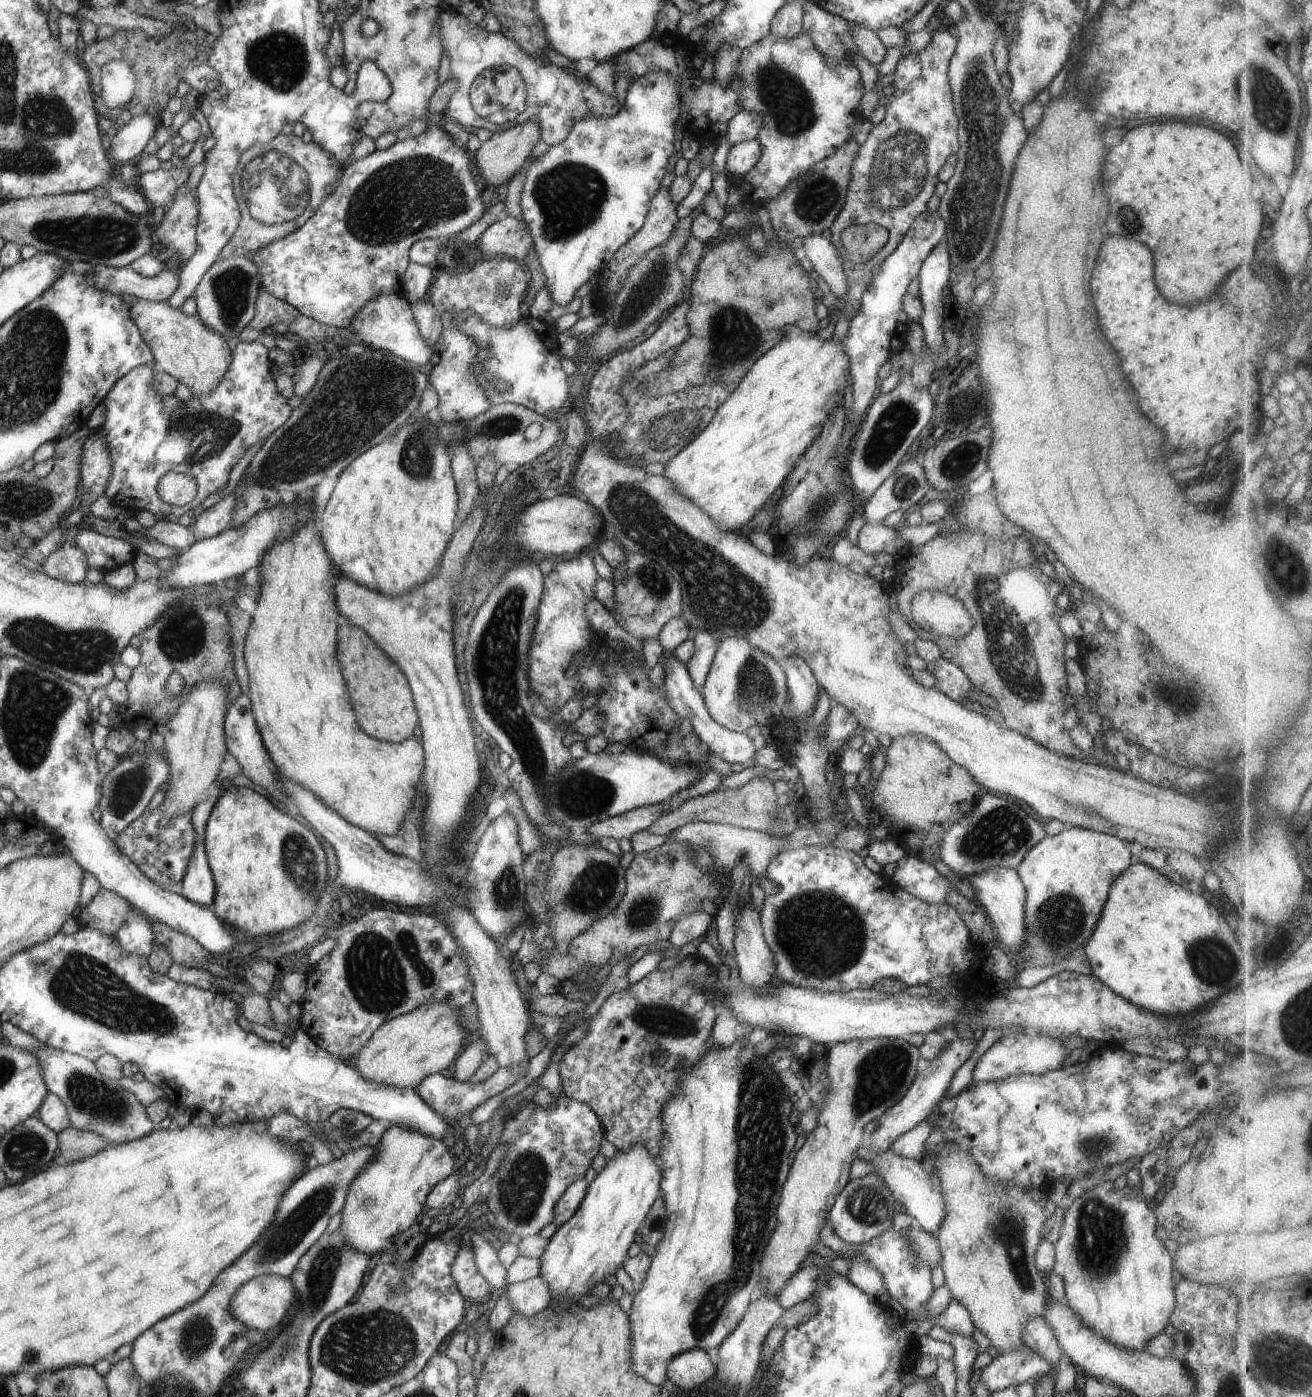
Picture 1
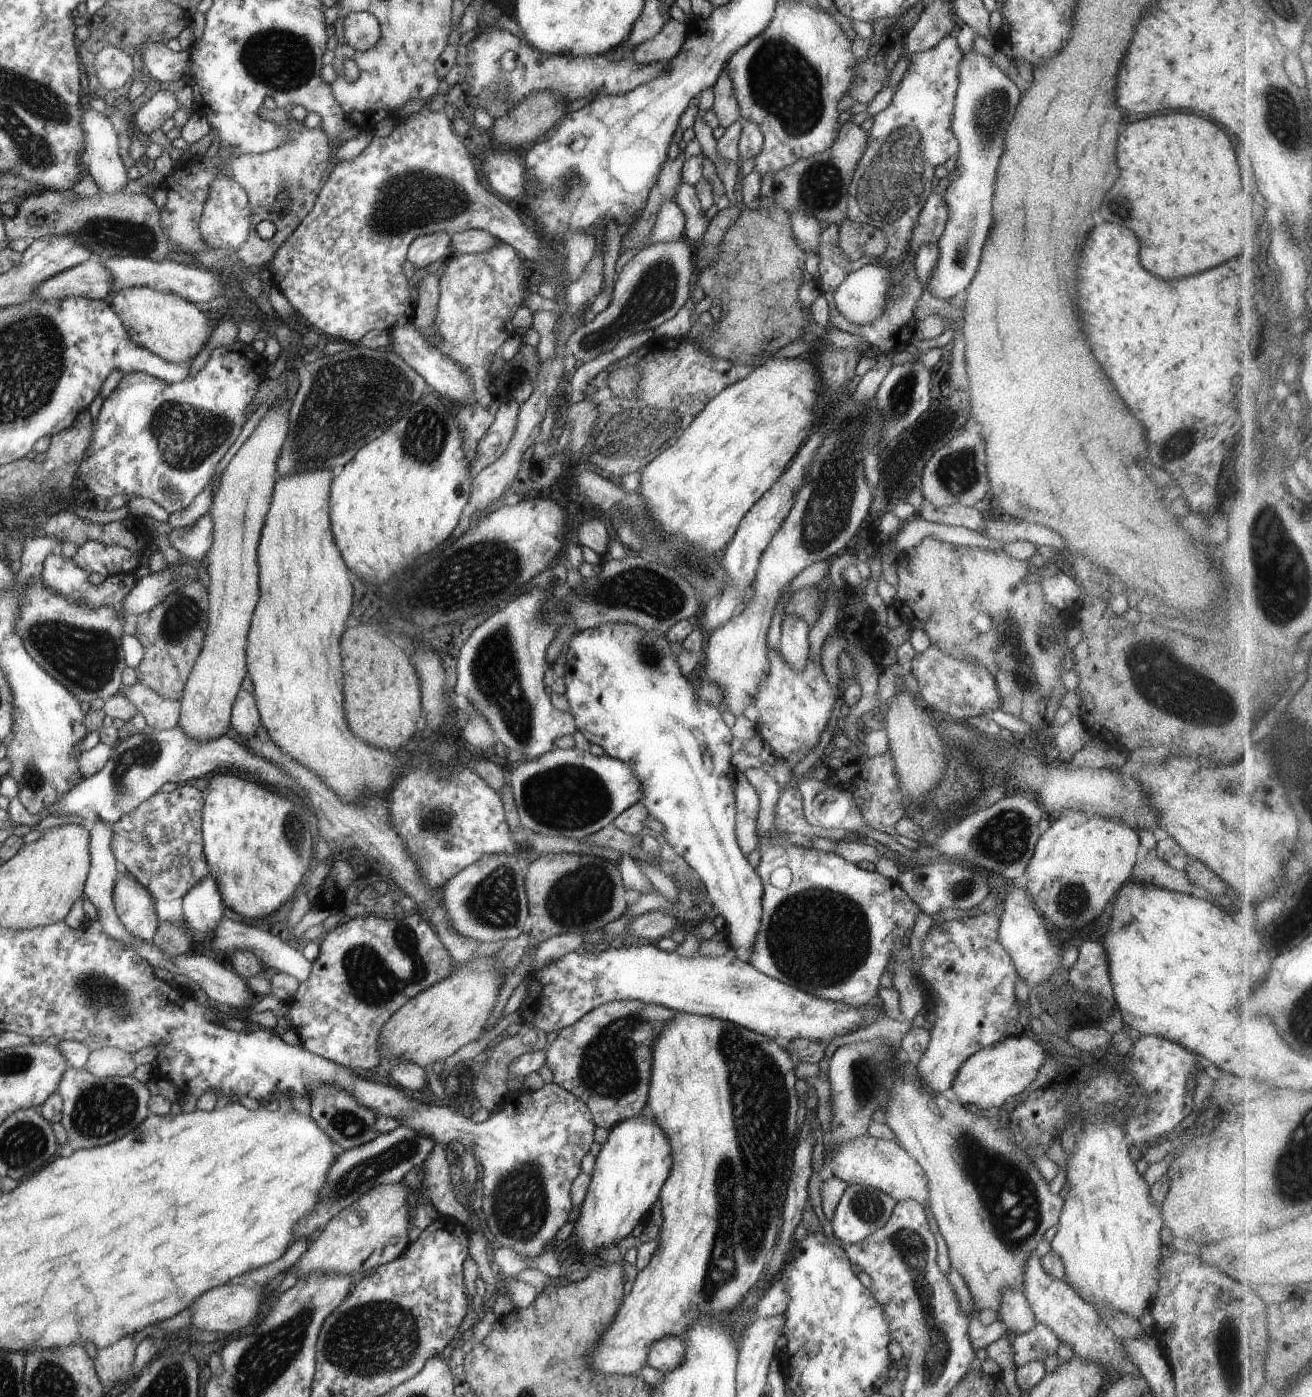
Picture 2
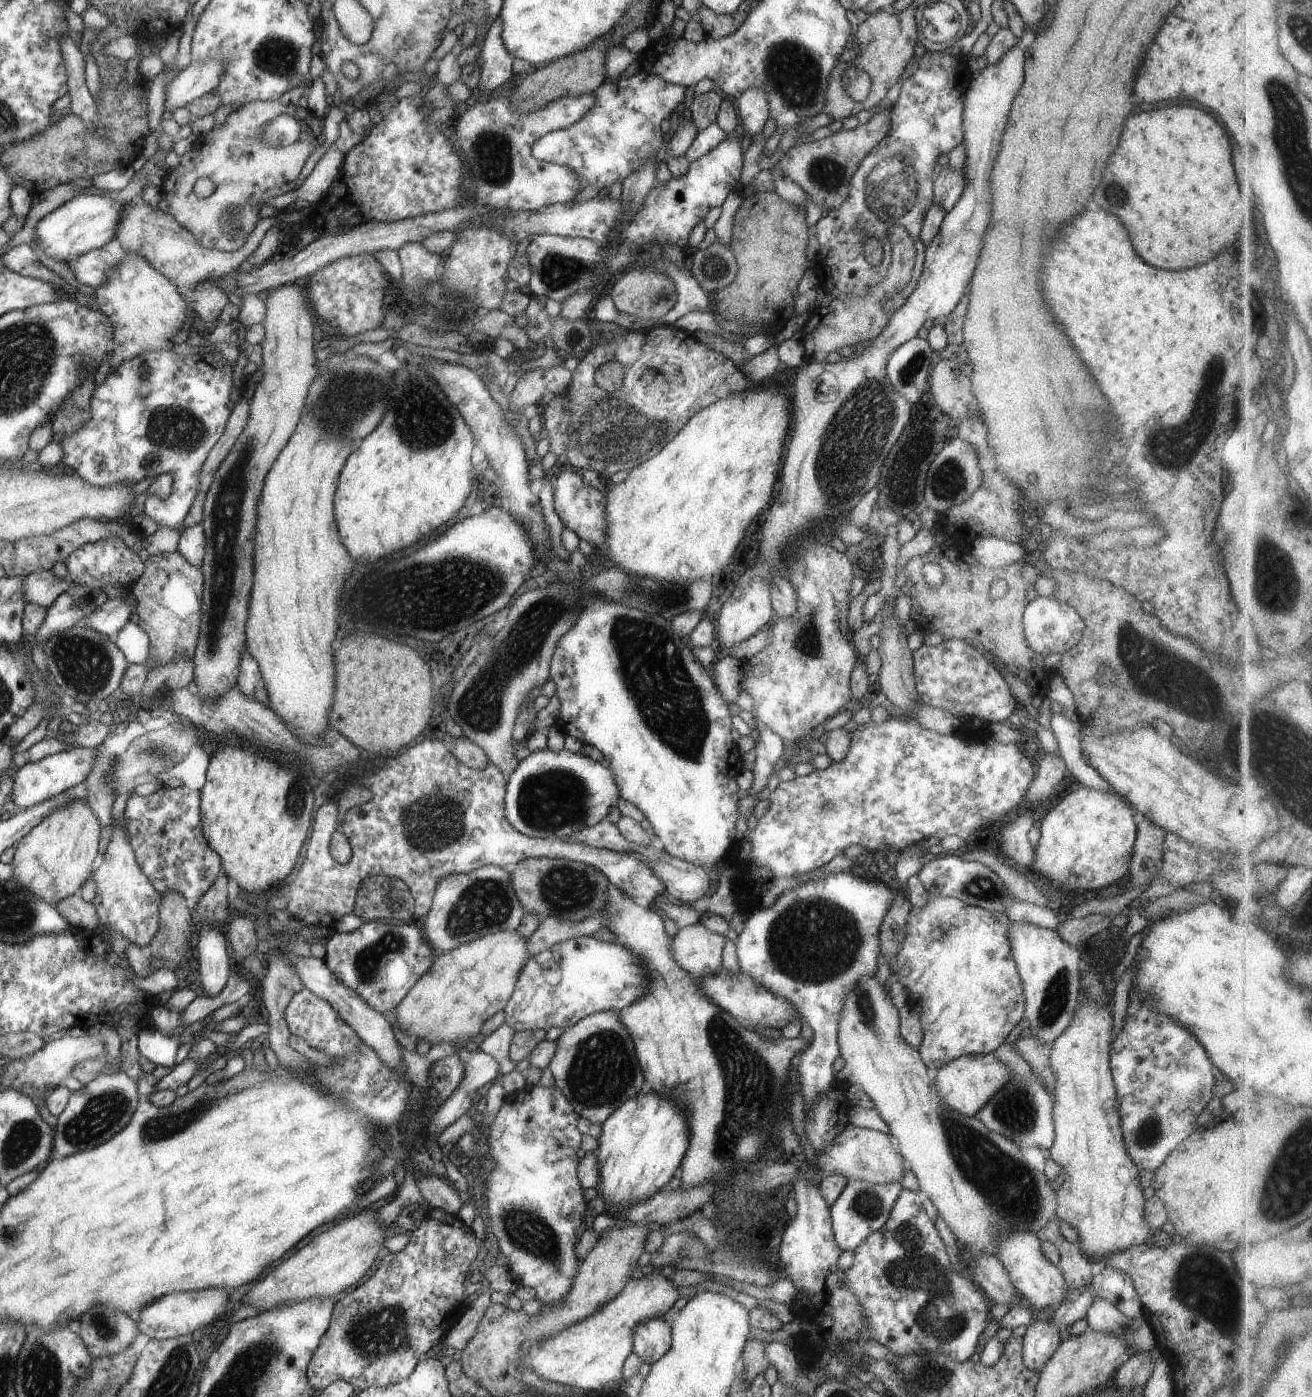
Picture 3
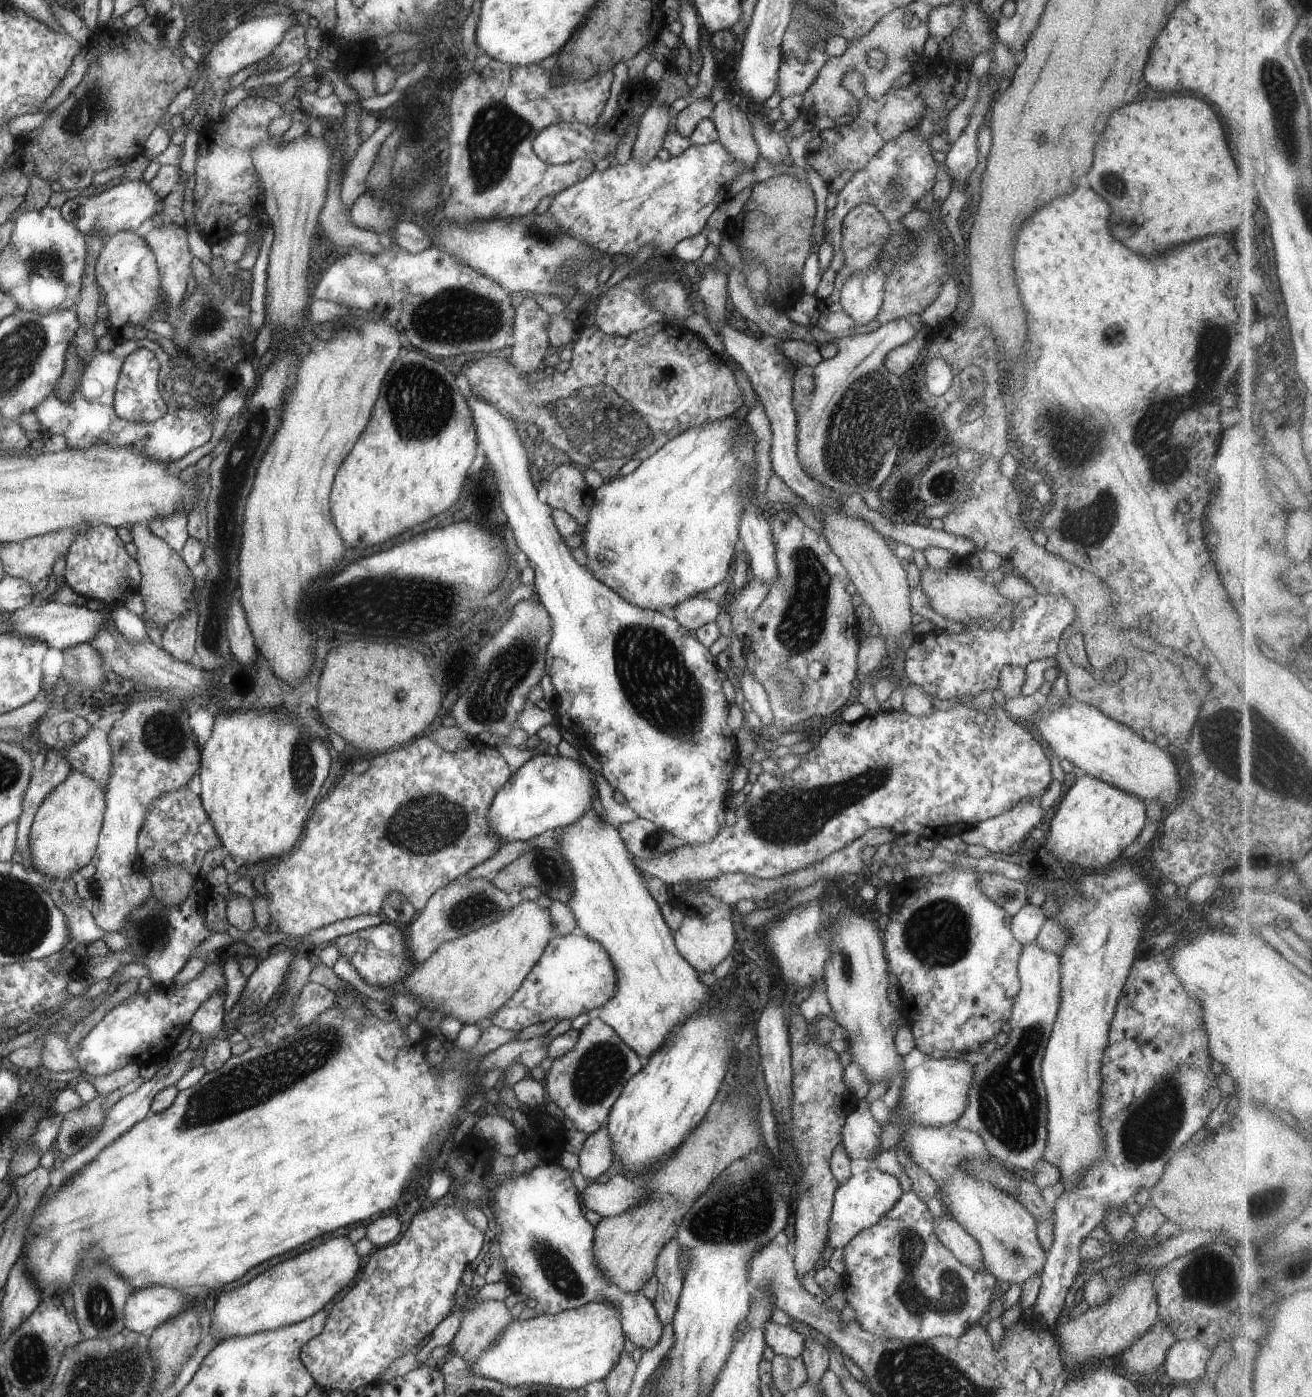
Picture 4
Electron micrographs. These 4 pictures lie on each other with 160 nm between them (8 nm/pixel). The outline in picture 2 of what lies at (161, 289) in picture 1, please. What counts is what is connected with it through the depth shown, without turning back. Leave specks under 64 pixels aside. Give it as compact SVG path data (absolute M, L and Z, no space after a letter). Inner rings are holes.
M91 258L42 282L42 285L34 290L34 297L30 300L62 300L75 297L102 301L109 299L111 294L108 270L102 268L99 259Z

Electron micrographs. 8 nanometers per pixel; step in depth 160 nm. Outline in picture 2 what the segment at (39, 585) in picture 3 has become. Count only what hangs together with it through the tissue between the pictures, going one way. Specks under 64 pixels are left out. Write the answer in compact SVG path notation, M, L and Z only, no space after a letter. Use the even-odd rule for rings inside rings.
M59 551L50 554L43 563L44 570L40 580L70 600L76 599L80 594L80 587L88 581L89 574L80 566L76 566L72 559L64 558Z

